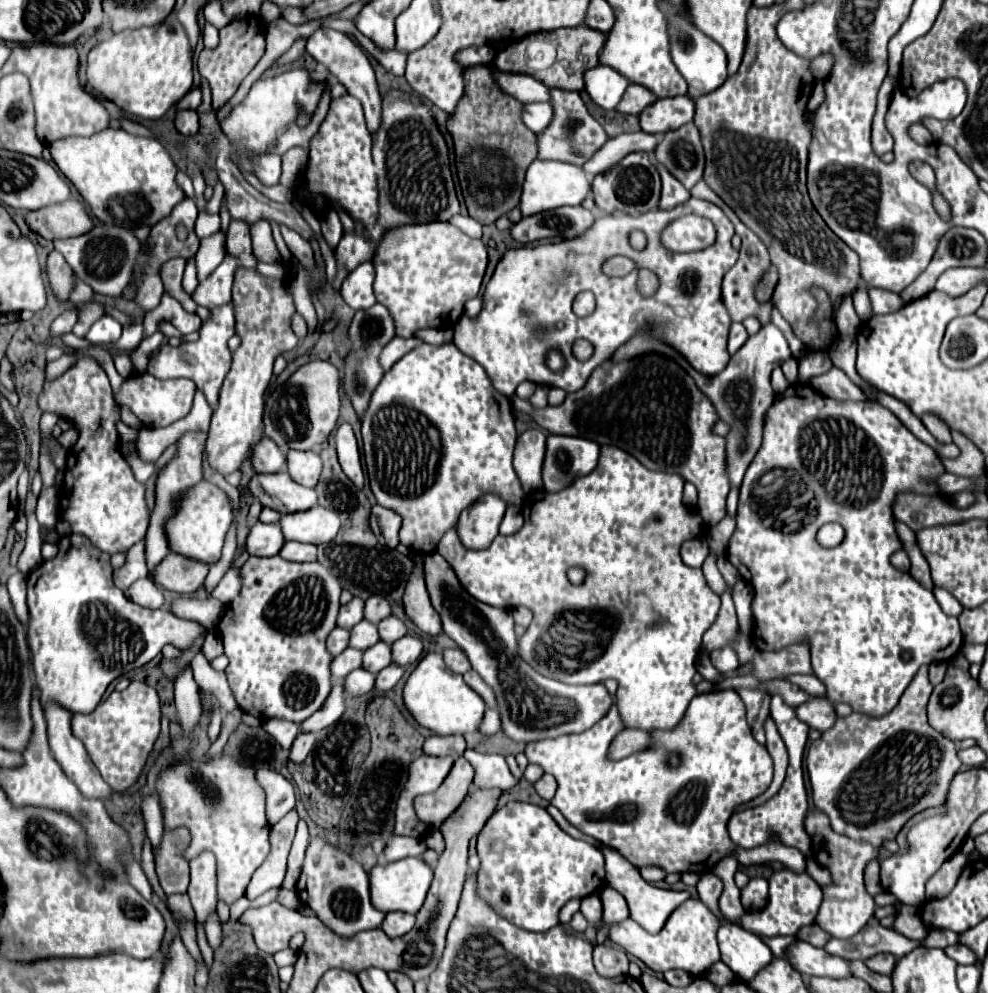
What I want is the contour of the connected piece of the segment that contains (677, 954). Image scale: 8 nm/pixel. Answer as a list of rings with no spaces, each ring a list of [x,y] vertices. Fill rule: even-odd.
[[[689,898],[669,916],[659,934],[647,934],[633,920],[625,920],[611,928],[609,940],[623,946],[629,954],[637,956],[643,964],[647,964],[655,972],[667,972],[671,968],[673,970],[677,968],[693,976],[701,976],[707,968],[711,968],[711,964],[721,960],[717,946],[717,930],[723,924],[725,920],[715,916],[699,898]]]

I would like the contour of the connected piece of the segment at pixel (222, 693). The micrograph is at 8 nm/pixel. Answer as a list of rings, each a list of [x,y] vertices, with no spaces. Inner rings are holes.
[[[197,652],[197,656],[193,658],[191,668],[193,668],[193,676],[195,676],[195,682],[199,684],[199,688],[209,692],[211,696],[215,696],[221,710],[229,712],[229,710],[237,708],[237,702],[235,702],[235,696],[227,684],[225,672],[215,672],[211,668],[211,664],[203,658],[201,652]]]

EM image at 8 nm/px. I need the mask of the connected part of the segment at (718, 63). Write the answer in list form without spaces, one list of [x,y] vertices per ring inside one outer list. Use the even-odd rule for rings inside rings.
[[[663,4],[663,10],[669,14],[669,36],[671,36],[671,58],[677,66],[677,70],[681,72],[681,76],[687,80],[689,84],[689,96],[695,100],[703,94],[709,94],[713,90],[717,90],[725,80],[727,80],[727,56],[725,50],[713,42],[709,36],[705,36],[701,30],[697,30],[695,26],[691,28],[691,24],[687,24],[683,18],[673,14],[673,8]]]

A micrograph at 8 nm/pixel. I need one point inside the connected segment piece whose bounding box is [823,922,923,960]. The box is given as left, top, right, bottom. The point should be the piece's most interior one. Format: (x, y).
(873, 939)

